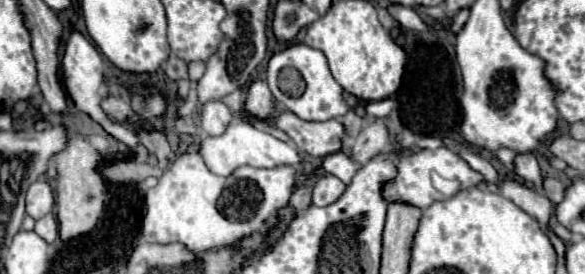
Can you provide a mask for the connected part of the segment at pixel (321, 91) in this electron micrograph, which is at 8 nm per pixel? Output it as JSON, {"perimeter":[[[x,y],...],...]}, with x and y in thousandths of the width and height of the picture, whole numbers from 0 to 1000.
{"perimeter":[[[499,164],[479,193],[468,193],[458,230],[455,296],[468,361],[520,442],[561,442],[588,427],[595,405],[595,383],[585,361],[588,325],[568,281],[554,193],[526,164]]]}

